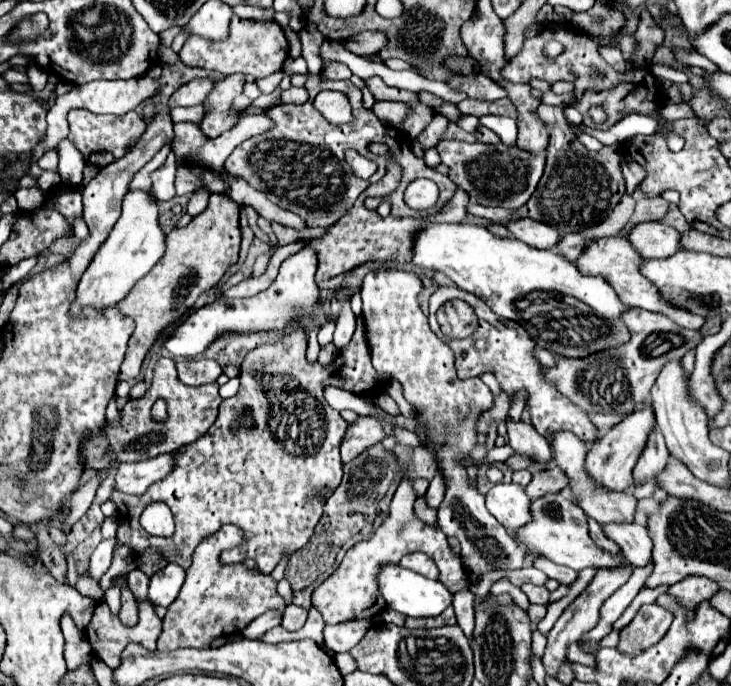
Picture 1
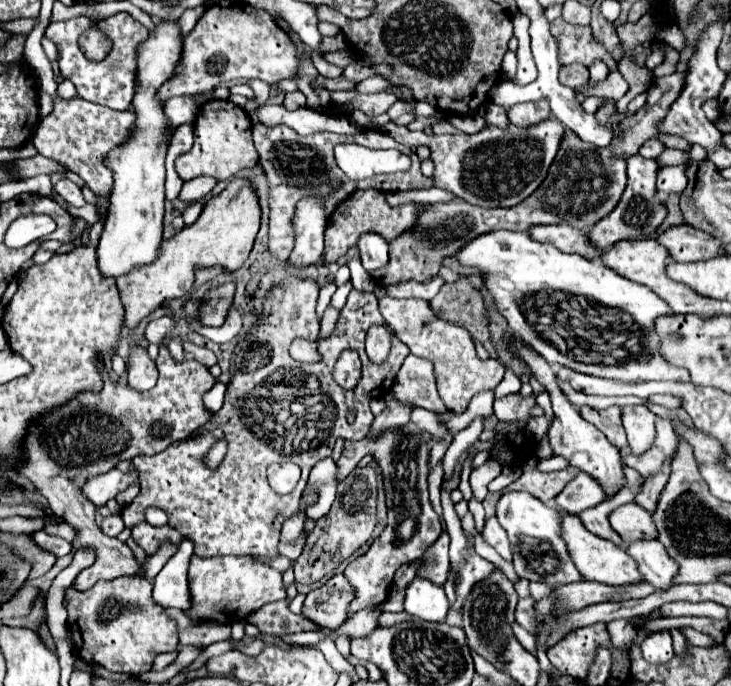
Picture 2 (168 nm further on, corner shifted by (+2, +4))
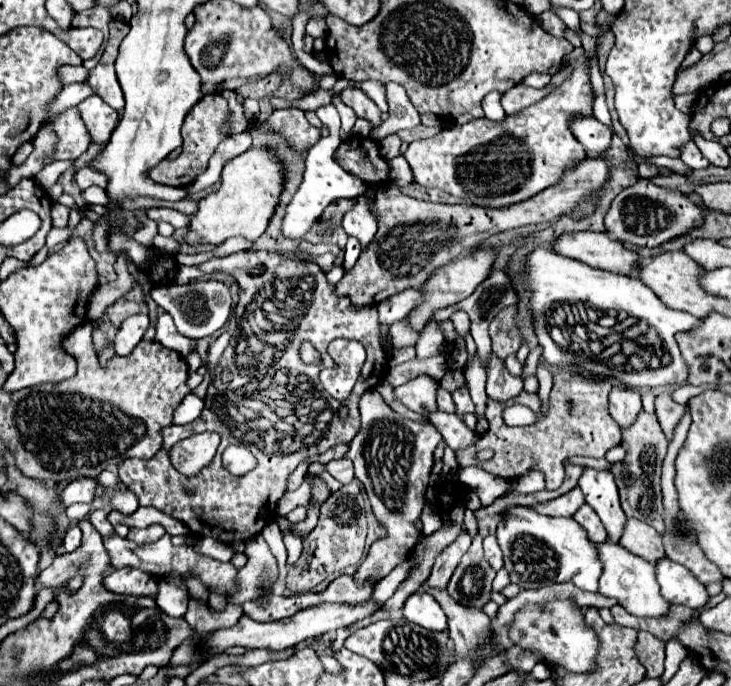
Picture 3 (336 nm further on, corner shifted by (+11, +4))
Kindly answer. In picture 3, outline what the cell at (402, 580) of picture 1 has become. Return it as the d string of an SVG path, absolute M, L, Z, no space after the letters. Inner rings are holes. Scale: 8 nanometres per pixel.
M425 591L413 593L403 605L403 617L411 623L423 625L429 631L445 631L447 617L437 599Z

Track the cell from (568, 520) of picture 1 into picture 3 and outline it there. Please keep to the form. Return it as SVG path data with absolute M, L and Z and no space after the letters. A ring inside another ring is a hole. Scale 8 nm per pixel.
M611 541L597 543L595 549L597 549L599 561L603 565L603 571L599 577L599 593L603 593L607 597L615 597L629 613L633 613L637 617L659 617L659 615L667 613L669 603L659 593L653 565L649 561L629 553L625 547L621 547L619 543L611 543Z

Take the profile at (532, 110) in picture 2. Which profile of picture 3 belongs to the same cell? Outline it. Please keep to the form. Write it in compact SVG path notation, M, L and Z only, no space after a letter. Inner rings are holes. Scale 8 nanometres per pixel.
M551 83L547 87L543 87L543 89L533 89L533 87L527 87L527 85L515 85L513 89L509 89L503 95L501 105L503 105L507 115L513 115L513 113L517 113L517 111L541 101L543 97L547 97L553 91L555 91L555 87Z

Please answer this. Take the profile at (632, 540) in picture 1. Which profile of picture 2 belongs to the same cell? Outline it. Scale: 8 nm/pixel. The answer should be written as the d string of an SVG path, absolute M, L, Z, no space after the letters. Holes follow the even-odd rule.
M644 539L628 545L626 549L636 561L646 577L660 591L668 591L674 585L674 577L678 575L678 563L666 553L664 545L658 539Z

